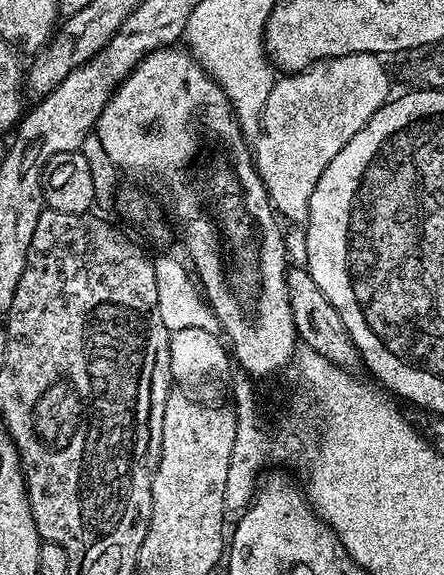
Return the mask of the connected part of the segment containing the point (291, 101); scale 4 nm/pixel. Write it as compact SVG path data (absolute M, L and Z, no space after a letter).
M353 53L343 57L330 57L326 61L317 61L300 73L282 75L277 78L268 95L268 103L264 103L262 127L256 134L252 145L254 165L258 168L260 179L270 196L270 204L274 206L279 218L290 221L305 222L308 207L312 199L312 191L316 191L316 183L320 175L324 175L324 167L340 155L340 147L356 135L376 115L376 111L386 104L390 93L390 77L382 66L383 58L372 53Z

